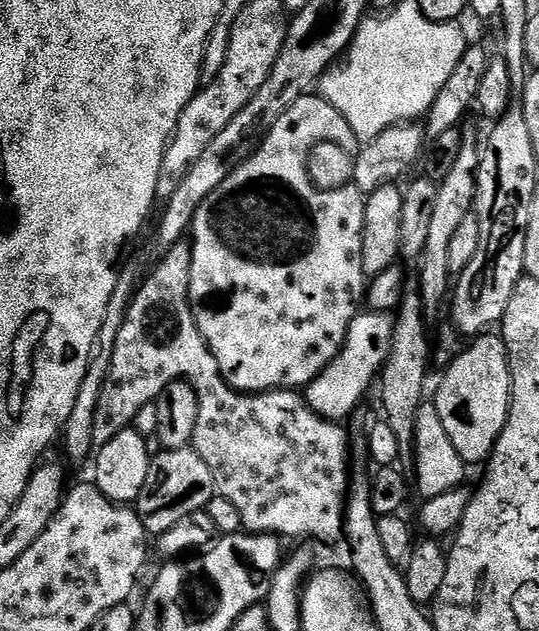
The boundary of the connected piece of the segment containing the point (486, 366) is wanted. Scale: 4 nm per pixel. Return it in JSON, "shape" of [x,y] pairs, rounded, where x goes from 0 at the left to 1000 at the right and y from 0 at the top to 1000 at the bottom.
{"shape":[[[904,526],[881,534],[874,542],[879,544],[866,555],[863,550],[833,575],[827,594],[822,596],[805,631],[801,624],[801,642],[809,647],[809,653],[816,653],[816,667],[822,669],[824,680],[831,683],[846,716],[853,716],[853,723],[868,735],[900,734],[907,727],[946,656],[946,566],[935,539],[922,528]]]}

